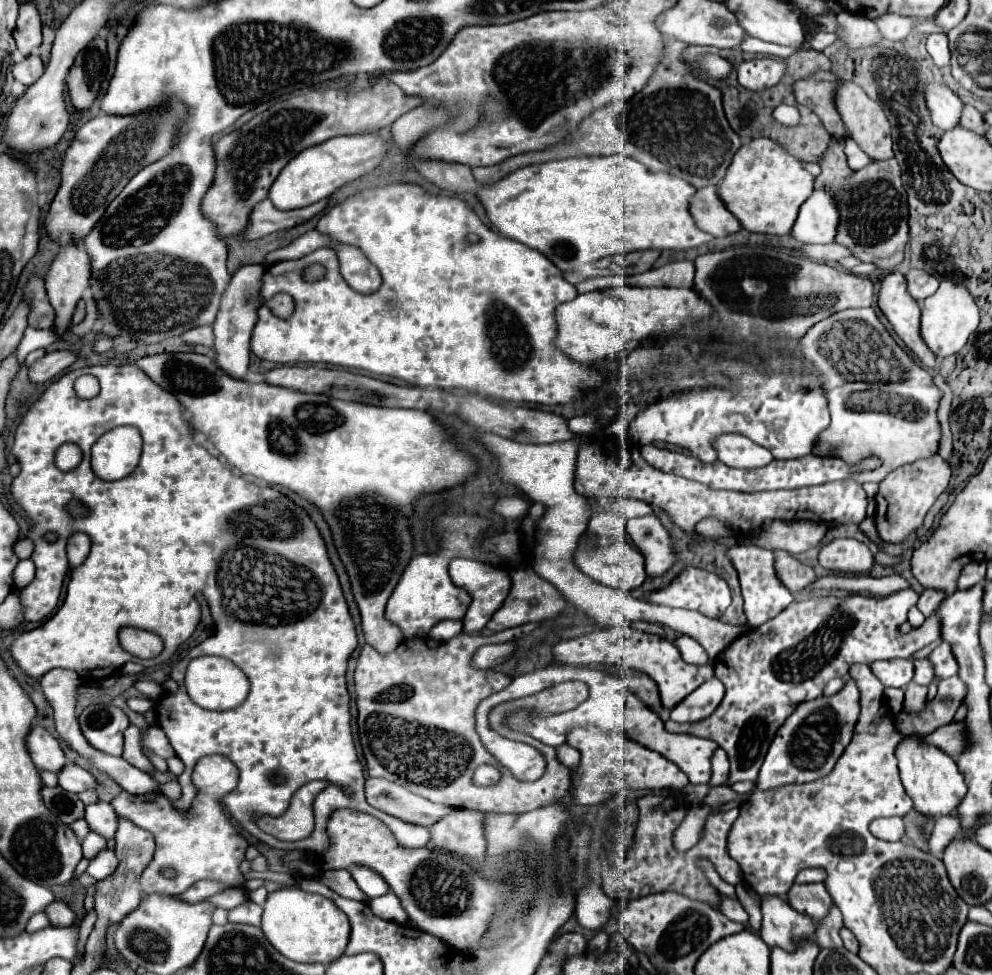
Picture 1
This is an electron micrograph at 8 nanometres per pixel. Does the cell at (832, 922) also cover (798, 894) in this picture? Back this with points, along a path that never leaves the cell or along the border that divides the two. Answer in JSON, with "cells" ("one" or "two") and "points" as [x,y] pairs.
{"cells":"two","points":[[815,923],[819,922],[823,917],[825,917],[825,915],[829,912],[829,909],[834,904]]}

